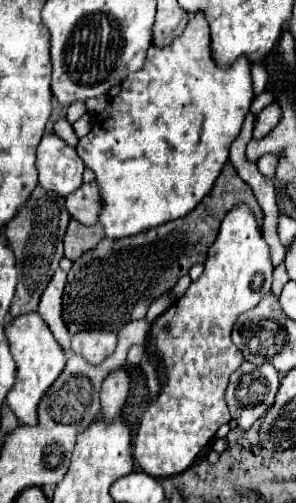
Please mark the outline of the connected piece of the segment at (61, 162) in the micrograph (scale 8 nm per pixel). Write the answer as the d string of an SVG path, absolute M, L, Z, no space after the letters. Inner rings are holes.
M52 133L42 137L36 169L40 175L40 185L46 191L54 191L66 197L82 185L82 173L86 165L80 161L74 147Z

